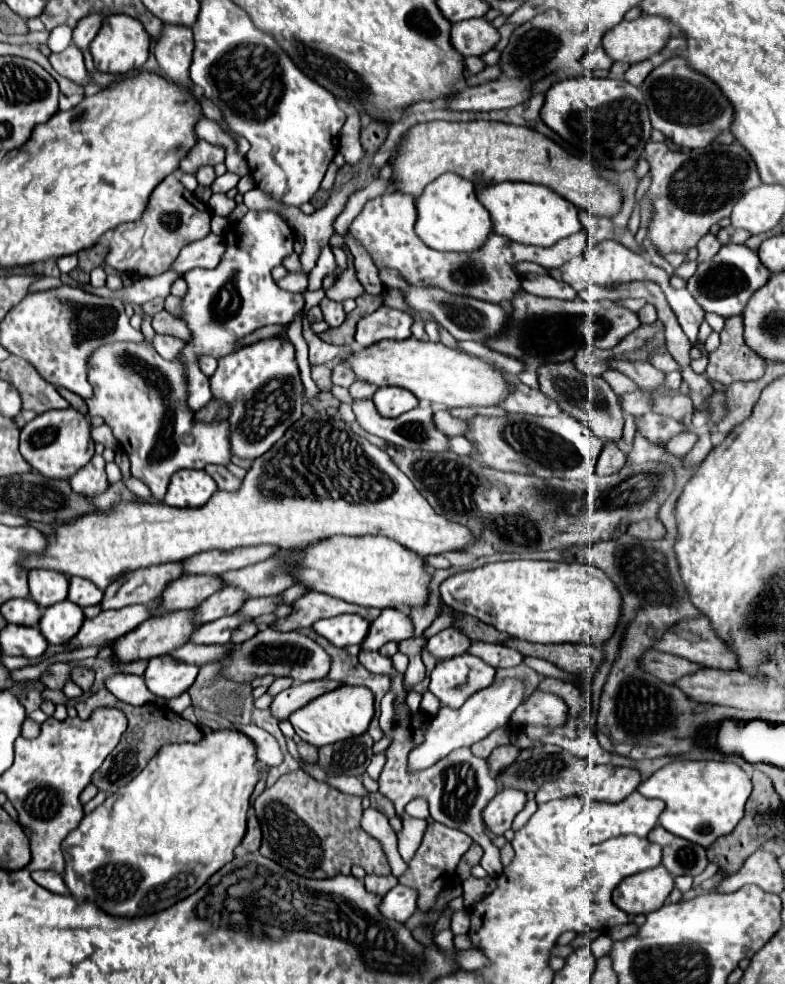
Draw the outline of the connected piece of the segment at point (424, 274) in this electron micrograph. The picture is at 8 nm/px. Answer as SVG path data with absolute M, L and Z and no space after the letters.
M384 193L364 205L360 215L350 223L348 231L368 249L376 267L398 269L400 275L412 285L438 285L450 293L470 295L490 303L506 303L516 293L516 281L512 265L516 261L534 261L546 269L562 267L570 259L584 253L588 247L588 233L582 229L576 235L560 239L554 247L536 247L514 243L504 235L492 233L488 243L476 253L442 253L424 245L414 231L416 203L414 197L404 193Z

